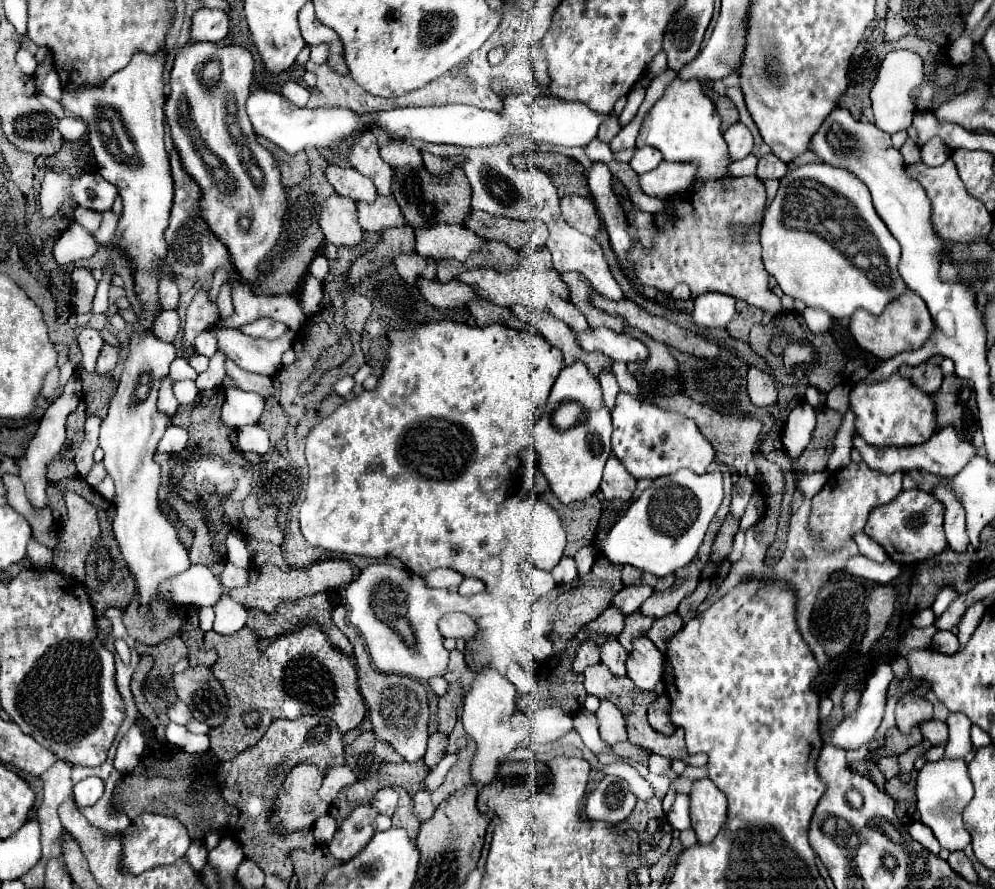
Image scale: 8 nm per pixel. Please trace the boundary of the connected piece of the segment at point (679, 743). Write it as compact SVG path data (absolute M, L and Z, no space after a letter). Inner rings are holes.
M603 663L587 667L587 671L583 675L585 675L585 689L587 689L589 695L595 695L599 699L607 699L607 701L615 703L621 709L621 713L625 717L625 723L627 723L629 743L639 745L639 747L643 747L649 753L657 753L657 755L663 755L663 757L669 757L669 759L689 761L689 753L687 753L687 747L685 747L685 731L683 729L677 729L673 735L661 735L661 733L655 733L655 729L649 727L647 707L661 695L661 689L651 691L651 693L641 691L641 689L635 687L635 683L629 677L611 675L611 671Z

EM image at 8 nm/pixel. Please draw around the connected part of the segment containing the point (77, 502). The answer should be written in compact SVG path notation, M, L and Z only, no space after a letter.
M73 491L65 493L69 519L59 529L59 545L55 554L54 568L66 577L75 577L77 581L85 579L85 557L97 545L99 539L99 521L95 507L79 497Z

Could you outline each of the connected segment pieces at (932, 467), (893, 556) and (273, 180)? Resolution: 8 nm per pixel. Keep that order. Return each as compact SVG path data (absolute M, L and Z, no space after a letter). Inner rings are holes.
M945 427L939 429L929 441L921 443L921 445L911 445L911 447L869 447L869 443L865 443L863 437L855 435L853 437L853 447L861 453L863 461L881 473L895 473L895 471L909 471L909 469L923 469L929 473L937 473L937 475L945 475L945 477L953 477L957 475L973 457L973 445L965 439L961 439L957 435L957 431L953 427Z
M921 489L901 491L891 503L875 507L875 511L871 511L863 533L869 535L873 541L877 541L891 561L903 565L917 563L933 559L935 555L939 555L939 551L947 549L947 539L943 531L943 513L945 513L943 503L933 499L933 495Z
M215 43L185 45L175 57L171 95L165 103L173 147L179 153L185 173L201 187L201 217L209 225L209 231L229 247L233 265L247 283L255 283L259 263L263 263L271 247L279 241L287 213L287 197L277 163L257 143L257 135L245 113L252 83L253 57L245 47L217 47ZM233 129L239 129L237 139L231 133ZM249 163L257 165L263 173L259 185L249 175Z

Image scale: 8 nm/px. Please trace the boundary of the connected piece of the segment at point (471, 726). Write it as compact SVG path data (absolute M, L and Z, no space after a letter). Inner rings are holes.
M489 665L483 667L475 675L469 691L465 693L461 719L463 719L465 733L469 737L473 737L477 743L477 753L475 753L473 765L471 765L473 783L477 787L485 787L485 785L493 783L495 771L497 771L497 765L501 763L501 759L507 757L513 749L517 749L531 733L531 717L517 711L515 699L517 699L515 685L503 673L499 673L497 669L493 669Z

